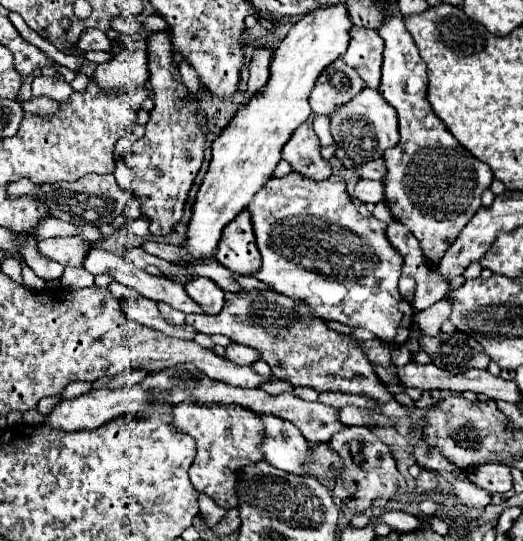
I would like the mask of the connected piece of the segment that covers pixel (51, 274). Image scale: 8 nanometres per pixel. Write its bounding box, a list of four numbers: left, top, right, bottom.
[22,240,64,280]

